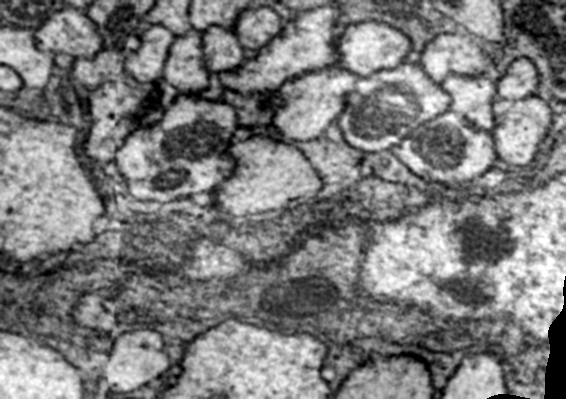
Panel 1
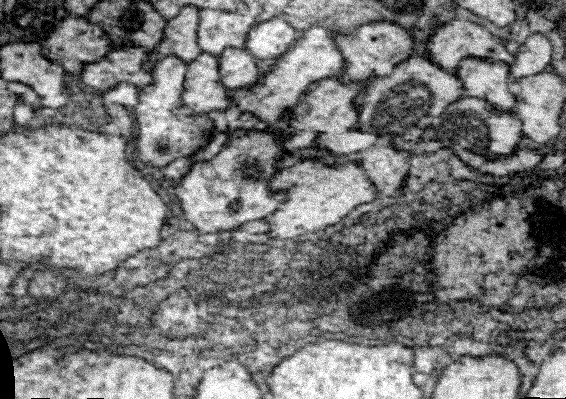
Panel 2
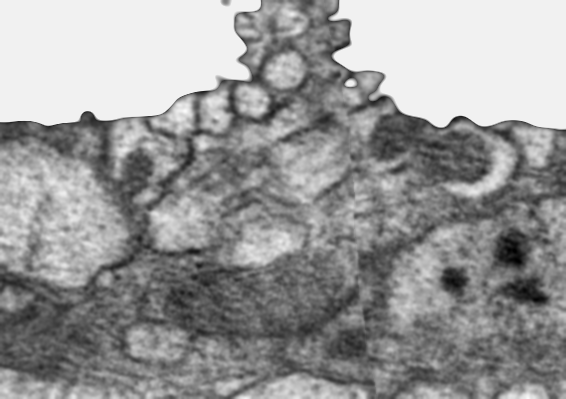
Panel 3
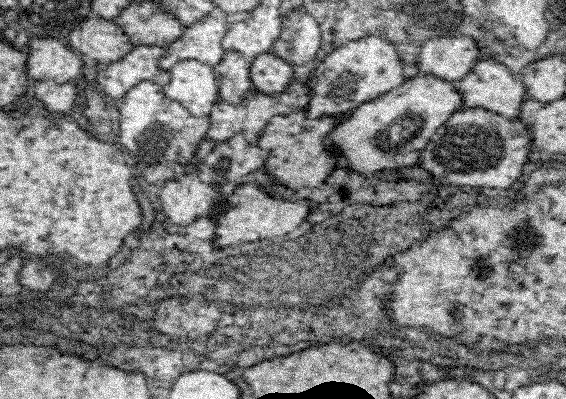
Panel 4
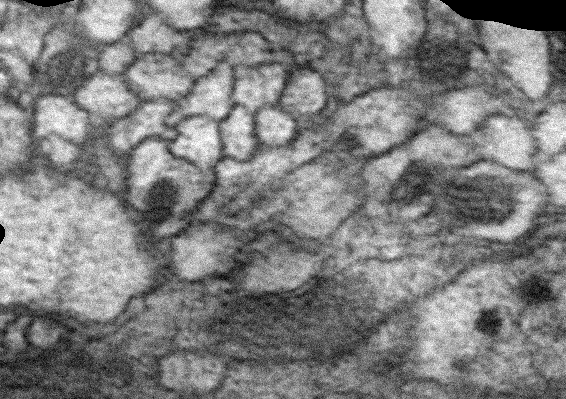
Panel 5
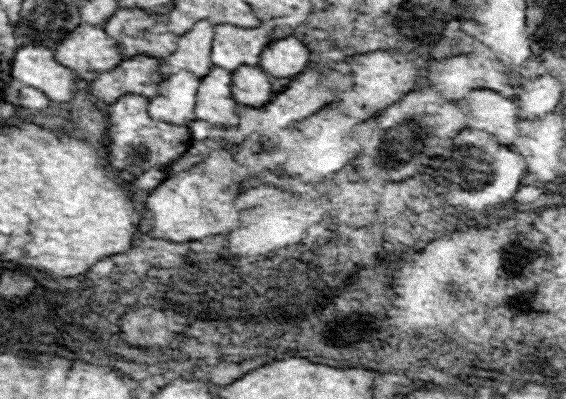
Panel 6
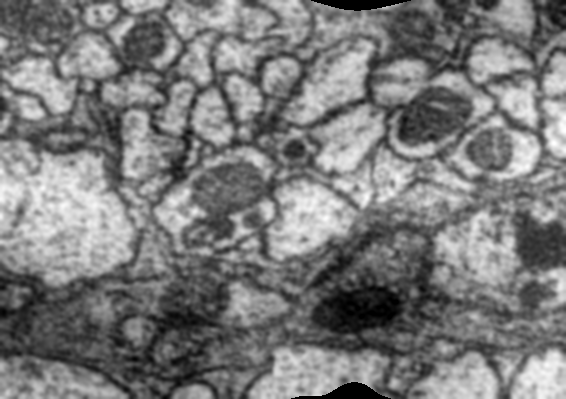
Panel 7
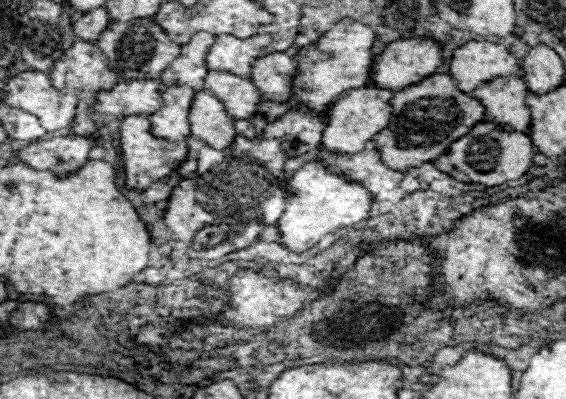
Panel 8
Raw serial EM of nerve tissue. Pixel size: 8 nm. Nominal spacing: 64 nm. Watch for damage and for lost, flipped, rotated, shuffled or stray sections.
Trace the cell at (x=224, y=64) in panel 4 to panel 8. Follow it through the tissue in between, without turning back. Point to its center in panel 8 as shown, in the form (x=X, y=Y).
(x=208, y=127)

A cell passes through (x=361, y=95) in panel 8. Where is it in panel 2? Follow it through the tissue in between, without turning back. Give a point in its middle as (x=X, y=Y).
(x=327, y=114)

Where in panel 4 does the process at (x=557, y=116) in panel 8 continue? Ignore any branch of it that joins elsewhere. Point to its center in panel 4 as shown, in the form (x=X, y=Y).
(x=551, y=122)

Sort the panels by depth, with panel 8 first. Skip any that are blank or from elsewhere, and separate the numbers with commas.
8, 7, 1, 2, 6, 3, 5, 4

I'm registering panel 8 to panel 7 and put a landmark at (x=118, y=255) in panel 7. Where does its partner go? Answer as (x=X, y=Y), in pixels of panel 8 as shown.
(x=126, y=265)

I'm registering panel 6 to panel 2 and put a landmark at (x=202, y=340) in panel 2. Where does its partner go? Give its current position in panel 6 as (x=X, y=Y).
(x=167, y=349)

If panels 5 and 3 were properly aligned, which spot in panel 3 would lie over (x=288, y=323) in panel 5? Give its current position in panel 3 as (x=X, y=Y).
(x=257, y=299)

